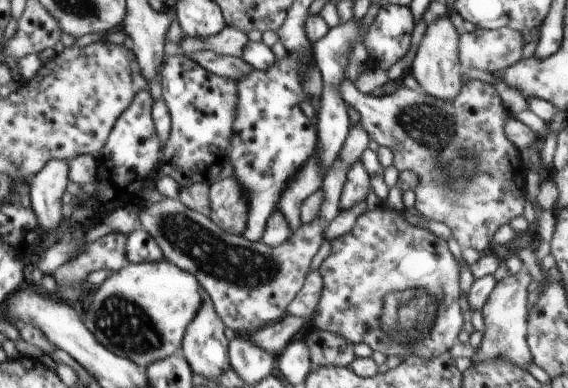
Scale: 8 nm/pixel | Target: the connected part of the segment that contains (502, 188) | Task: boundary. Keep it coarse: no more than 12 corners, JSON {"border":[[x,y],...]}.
{"border":[[500,89],[343,102],[419,183],[414,208],[482,255],[522,215]]}

